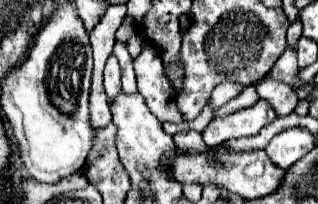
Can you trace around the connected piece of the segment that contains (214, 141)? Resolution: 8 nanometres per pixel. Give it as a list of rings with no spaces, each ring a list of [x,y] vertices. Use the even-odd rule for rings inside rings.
[[[258,99],[256,105],[236,111],[228,117],[216,117],[204,129],[202,137],[208,147],[216,147],[226,139],[234,137],[250,137],[256,135],[262,127],[270,125],[276,119],[274,107],[266,99]]]

